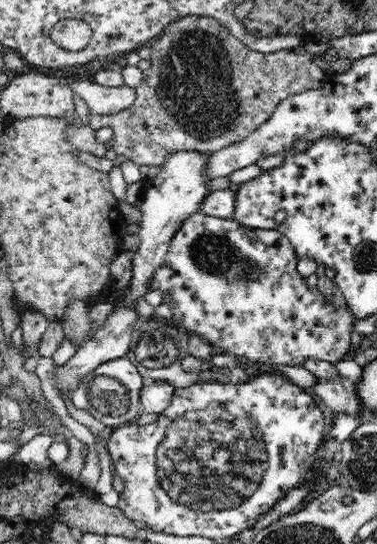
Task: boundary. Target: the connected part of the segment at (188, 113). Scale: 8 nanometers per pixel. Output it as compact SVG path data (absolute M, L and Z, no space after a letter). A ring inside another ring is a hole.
M187 16L179 21L169 24L164 30L163 35L159 40L151 45L151 67L142 71L141 83L136 88L137 97L135 103L123 111L114 114L98 114L90 113L88 125L91 129L97 131L101 127L111 127L113 129L113 139L111 148L115 150L116 155L125 155L137 165L161 165L165 158L168 157L172 151L175 150L195 150L198 152L215 152L229 147L231 144L239 143L245 139L250 133L260 128L267 120L270 119L271 114L275 108L290 95L303 93L309 89L319 89L324 81L317 81L317 64L311 59L311 54L300 53L297 51L281 50L273 53L261 53L260 51L252 50L247 47L239 38L231 34L231 30L225 27L220 21L213 17L207 16Z

